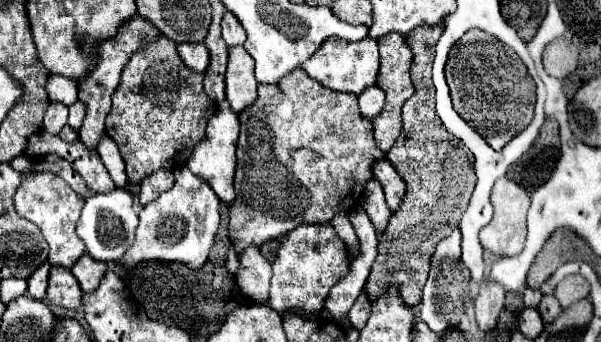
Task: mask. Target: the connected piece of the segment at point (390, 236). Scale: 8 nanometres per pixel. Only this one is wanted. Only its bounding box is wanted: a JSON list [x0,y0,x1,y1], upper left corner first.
[363,22,475,306]

